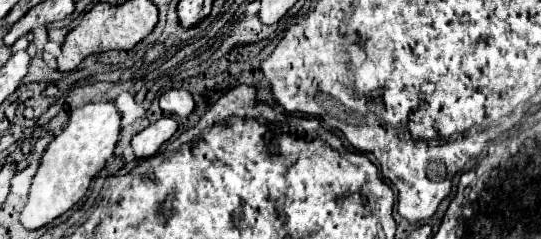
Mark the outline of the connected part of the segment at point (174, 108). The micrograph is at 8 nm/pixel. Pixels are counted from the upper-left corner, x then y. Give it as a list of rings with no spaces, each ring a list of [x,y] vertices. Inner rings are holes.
[[[173,88],[173,90],[167,90],[161,98],[159,98],[159,104],[161,104],[161,110],[165,114],[171,114],[175,118],[189,118],[189,114],[193,112],[195,108],[195,102],[193,102],[193,96],[183,90],[183,88]]]

